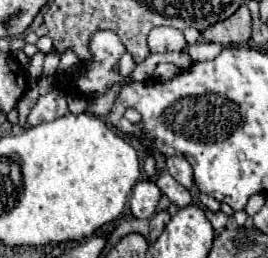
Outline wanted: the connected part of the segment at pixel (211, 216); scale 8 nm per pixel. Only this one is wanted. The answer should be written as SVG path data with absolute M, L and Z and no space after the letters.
M204 210L204 212L206 212L206 218L210 220L210 224L212 224L214 230L222 230L226 226L228 216L224 212L210 212L210 210Z

